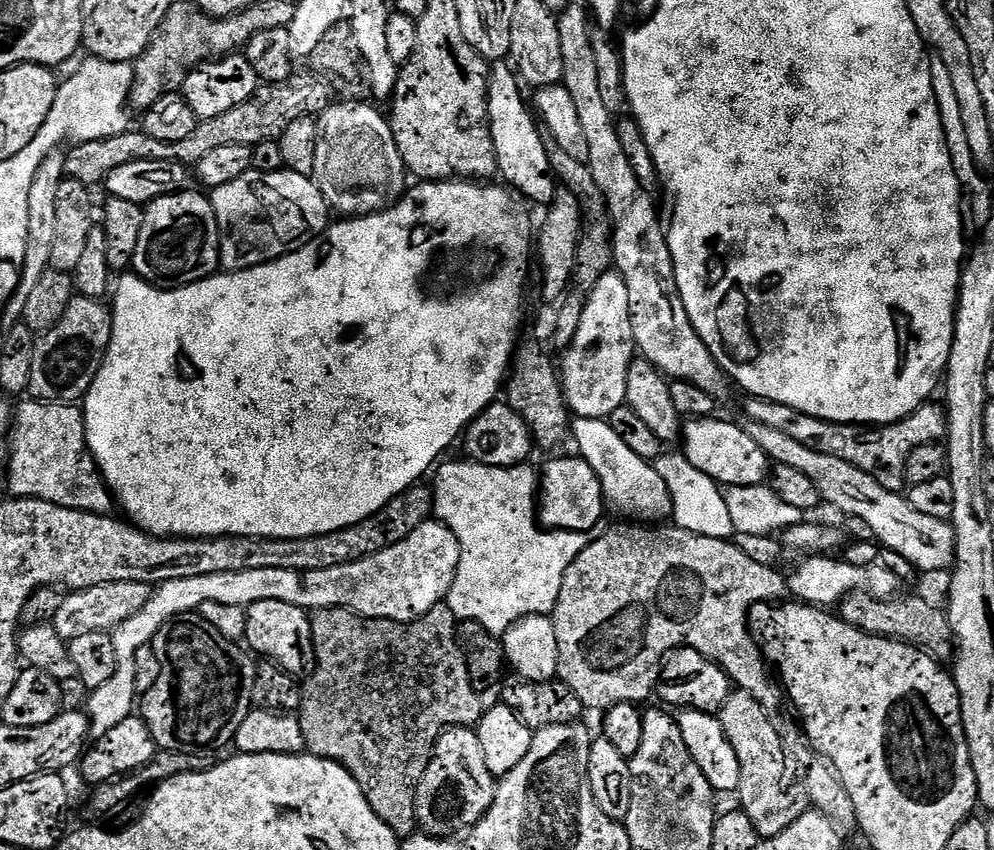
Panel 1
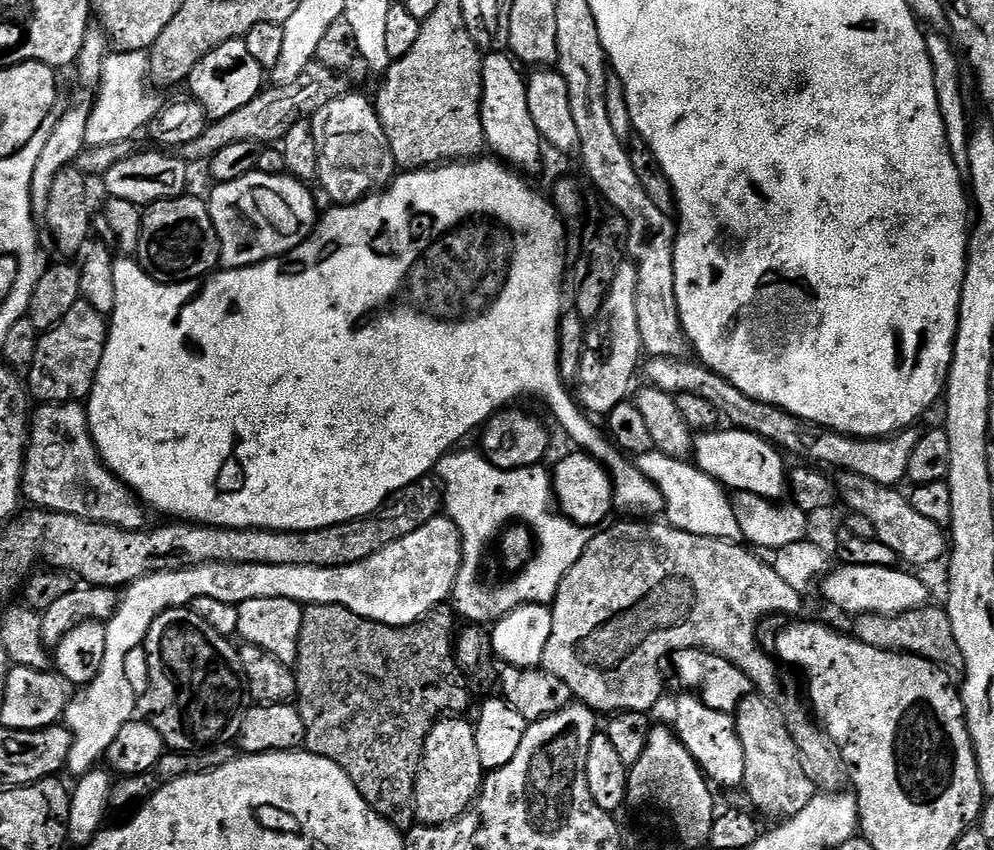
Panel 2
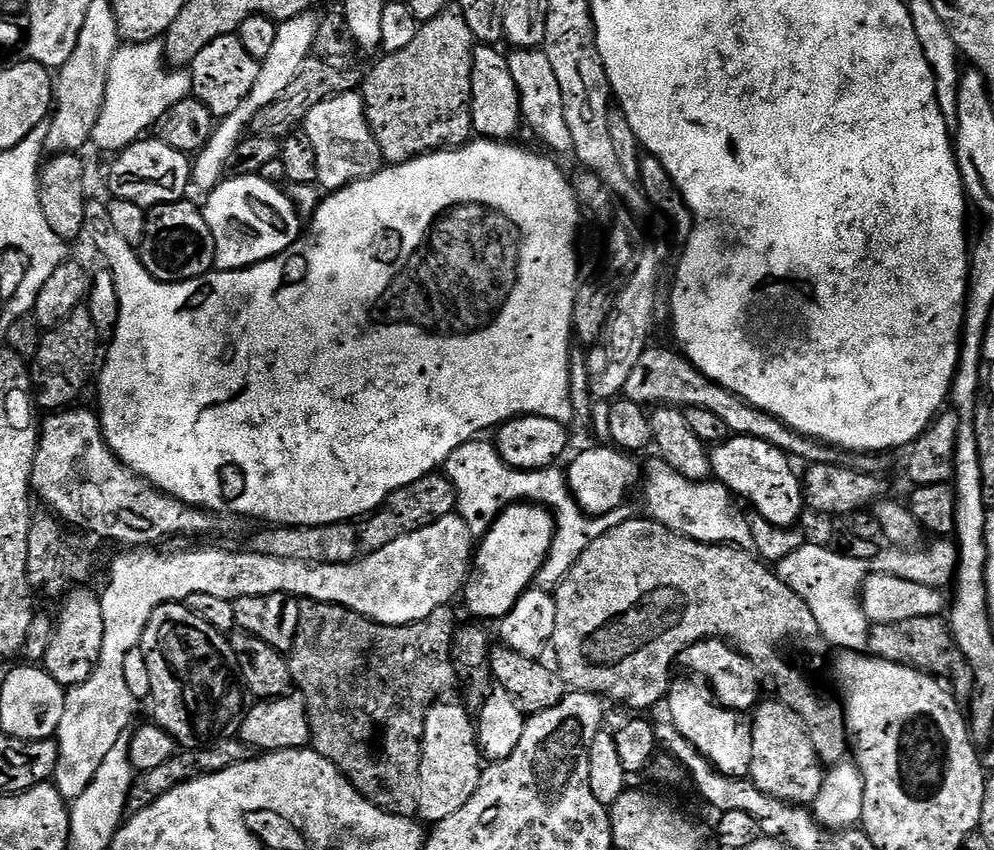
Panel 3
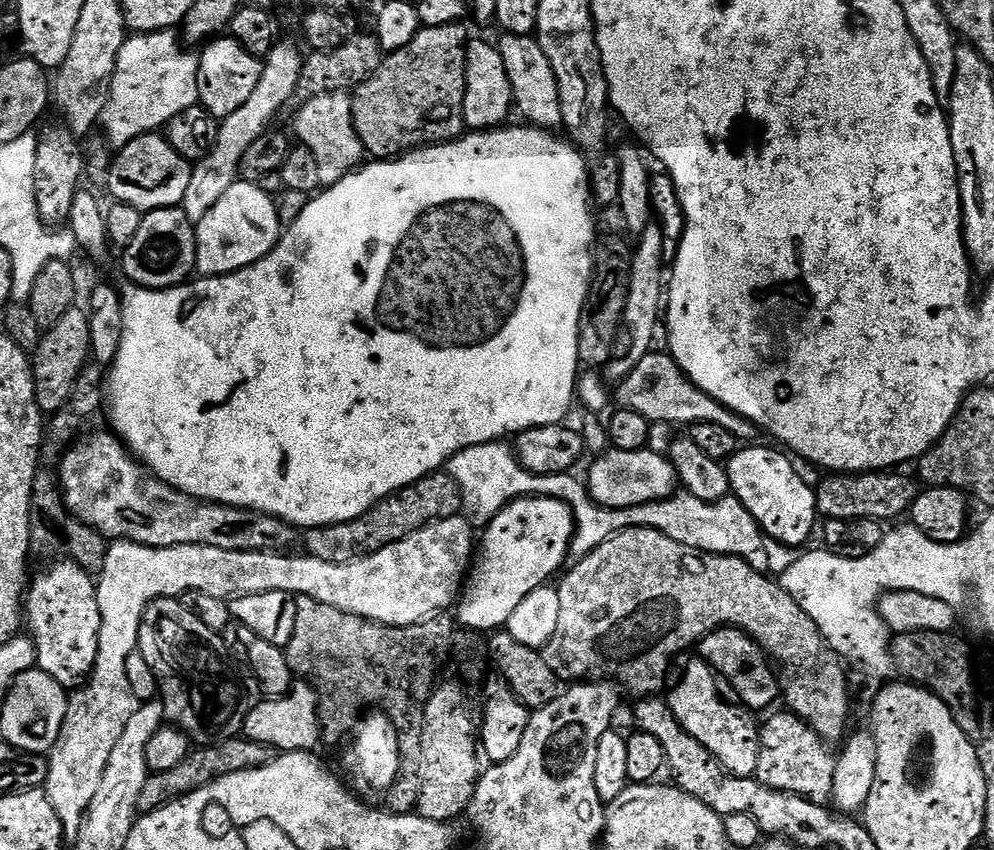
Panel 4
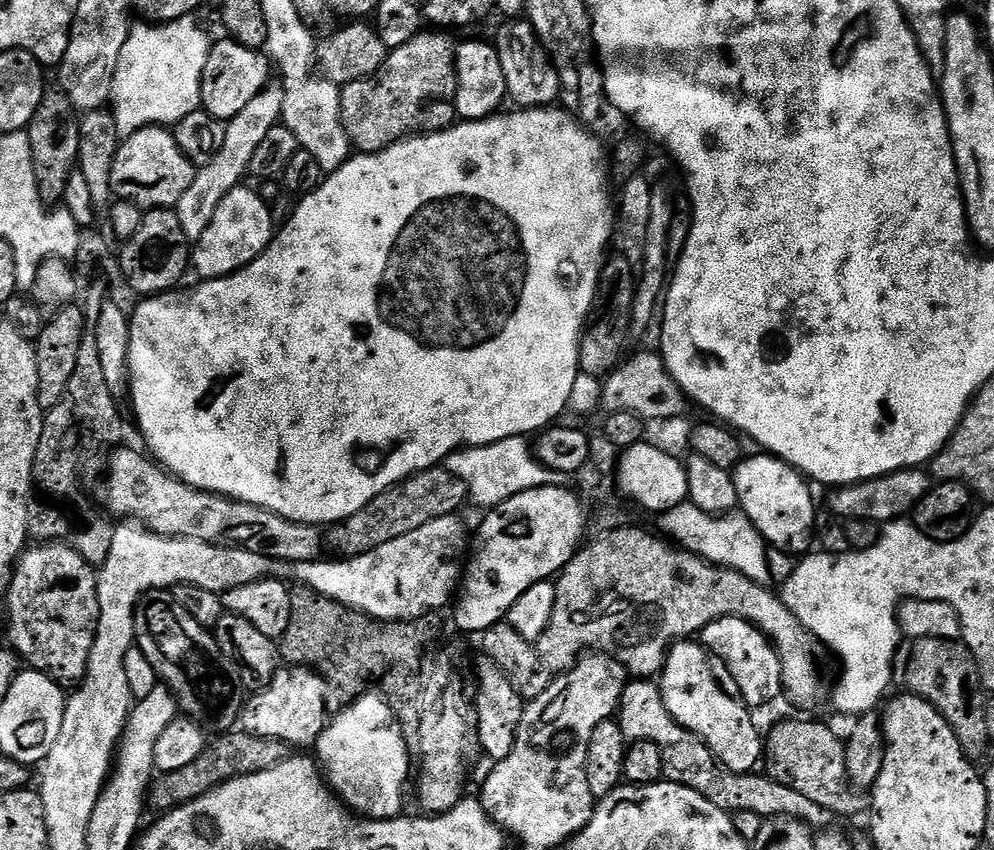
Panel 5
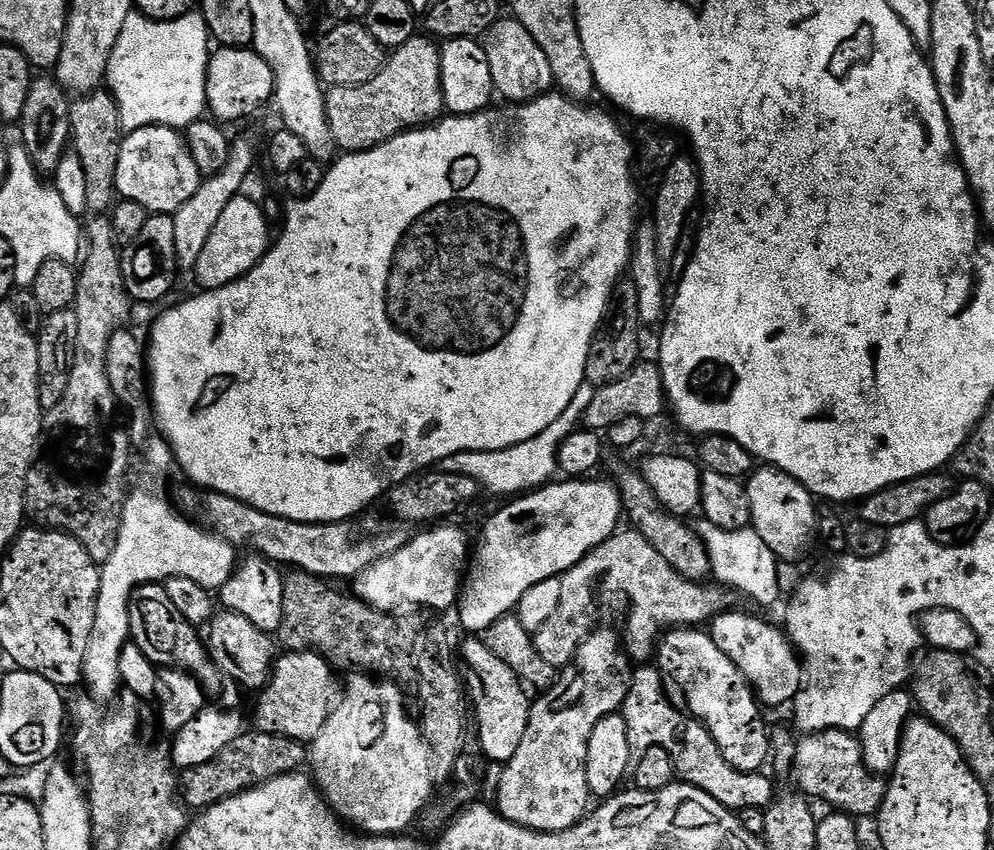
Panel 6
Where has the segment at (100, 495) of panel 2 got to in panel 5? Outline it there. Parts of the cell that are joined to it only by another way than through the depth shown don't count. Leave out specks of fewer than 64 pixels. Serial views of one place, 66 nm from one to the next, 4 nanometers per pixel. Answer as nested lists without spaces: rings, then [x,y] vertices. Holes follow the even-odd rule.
[[[117,447],[106,460],[108,481],[99,503],[109,516],[143,524],[149,532],[157,532],[159,536],[197,540],[219,548],[241,548],[258,558],[281,560],[283,564],[321,559],[320,547],[325,547],[326,540],[317,525],[299,524],[265,508],[198,490],[172,475],[143,451],[124,447]]]

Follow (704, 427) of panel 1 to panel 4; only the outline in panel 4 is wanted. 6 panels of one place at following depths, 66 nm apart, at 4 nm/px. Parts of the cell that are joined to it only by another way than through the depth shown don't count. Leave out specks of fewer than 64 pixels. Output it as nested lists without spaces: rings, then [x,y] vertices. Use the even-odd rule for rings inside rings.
[[[760,446],[741,447],[726,462],[731,495],[740,500],[750,515],[756,520],[756,524],[764,534],[772,540],[788,547],[803,547],[812,534],[814,524],[818,521],[816,511],[816,489],[810,483],[800,477],[800,472],[783,456],[780,452],[775,452],[772,448],[756,448]]]

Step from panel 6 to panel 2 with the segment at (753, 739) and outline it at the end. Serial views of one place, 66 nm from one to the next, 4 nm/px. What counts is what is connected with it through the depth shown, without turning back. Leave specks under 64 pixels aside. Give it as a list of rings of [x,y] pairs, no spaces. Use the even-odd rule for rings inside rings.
[[[684,694],[676,704],[674,731],[686,750],[690,750],[694,762],[698,762],[704,775],[717,789],[739,789],[743,785],[746,778],[746,753],[742,750],[742,738],[738,736],[735,715],[710,710],[710,706],[706,706],[695,695]]]

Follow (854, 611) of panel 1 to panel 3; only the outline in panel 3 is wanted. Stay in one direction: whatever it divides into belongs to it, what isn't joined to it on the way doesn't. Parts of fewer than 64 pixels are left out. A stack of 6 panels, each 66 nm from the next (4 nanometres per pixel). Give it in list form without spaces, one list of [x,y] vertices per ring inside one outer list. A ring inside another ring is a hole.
[[[931,616],[930,618],[914,618],[910,622],[901,624],[875,625],[868,634],[868,648],[871,655],[879,656],[886,662],[916,668],[919,672],[927,672],[928,675],[944,682],[952,680],[951,687],[957,693],[971,693],[974,679],[972,668],[966,662],[952,633],[952,625],[947,619]]]

